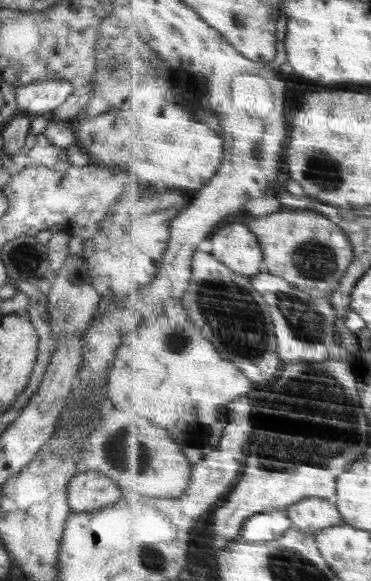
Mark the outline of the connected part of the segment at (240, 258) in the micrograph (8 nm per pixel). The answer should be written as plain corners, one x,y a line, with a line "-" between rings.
228,223
212,236
212,253
241,274
258,275
265,263
265,248
256,232
246,223

